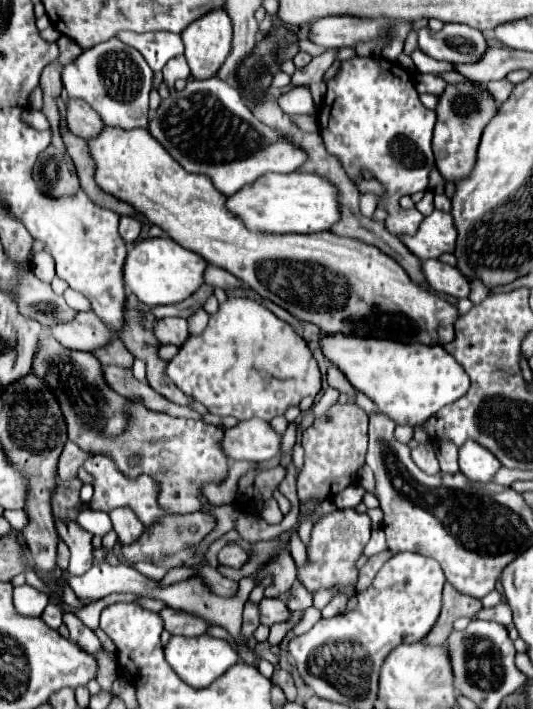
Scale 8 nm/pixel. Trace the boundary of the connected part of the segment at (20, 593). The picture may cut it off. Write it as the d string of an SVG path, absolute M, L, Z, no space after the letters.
M25 584L19 588L13 588L13 604L21 616L41 616L47 602L49 602L49 596L33 586Z

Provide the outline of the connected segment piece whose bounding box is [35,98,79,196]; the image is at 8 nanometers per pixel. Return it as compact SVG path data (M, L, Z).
M55 98L45 100L43 114L51 122L53 144L39 156L35 164L35 182L45 194L51 194L51 196L73 194L79 188L79 178L77 178L73 160L69 158L65 144L59 136L59 108Z

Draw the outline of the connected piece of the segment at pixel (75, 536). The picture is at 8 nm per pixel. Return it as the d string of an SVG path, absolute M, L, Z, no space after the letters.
M55 522L59 538L69 546L71 550L71 562L69 562L69 572L71 574L83 574L93 566L93 546L91 546L91 534L79 528L75 522Z

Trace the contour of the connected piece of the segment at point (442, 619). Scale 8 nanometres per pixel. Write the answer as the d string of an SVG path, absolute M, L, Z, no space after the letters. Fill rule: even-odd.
M445 584L445 588L443 588L443 608L441 608L439 620L435 622L435 628L431 628L431 632L421 642L427 644L427 646L443 644L447 640L451 628L453 628L453 622L461 616L473 618L479 608L481 608L479 600L463 596L451 584Z

